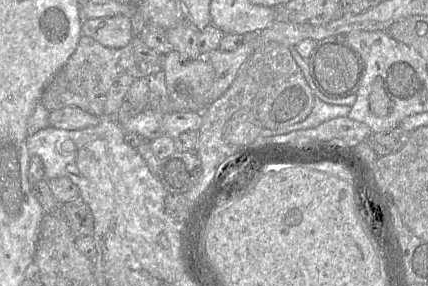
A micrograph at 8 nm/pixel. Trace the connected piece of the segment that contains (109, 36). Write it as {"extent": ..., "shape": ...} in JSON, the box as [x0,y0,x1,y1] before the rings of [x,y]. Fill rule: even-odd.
{"extent":[82,17,133,48],"shape":[[[129,17],[84,18],[82,34],[109,48],[123,48],[133,39],[132,23]]]}

